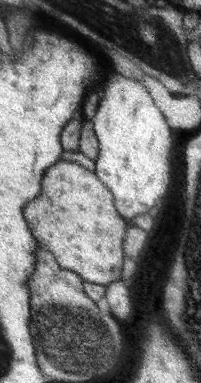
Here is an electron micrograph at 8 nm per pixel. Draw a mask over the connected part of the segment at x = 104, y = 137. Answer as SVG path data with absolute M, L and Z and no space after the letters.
M109 68L102 89L103 99L96 109L96 115L89 120L99 143L94 171L114 194L116 209L131 221L134 216L148 214L154 207L154 201L168 191L168 155L172 133L164 114L138 79L124 77Z

